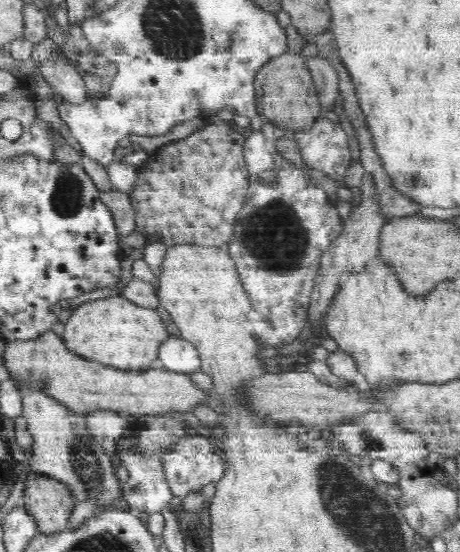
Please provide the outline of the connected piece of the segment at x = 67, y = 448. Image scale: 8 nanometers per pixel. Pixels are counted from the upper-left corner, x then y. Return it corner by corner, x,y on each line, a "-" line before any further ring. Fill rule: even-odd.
22,390
23,418
33,437
33,457
28,464
29,474
49,475
66,486
74,505
92,501
96,504
95,514
106,510
125,508
123,488
112,460
99,442
86,429
85,416
66,410
40,390

